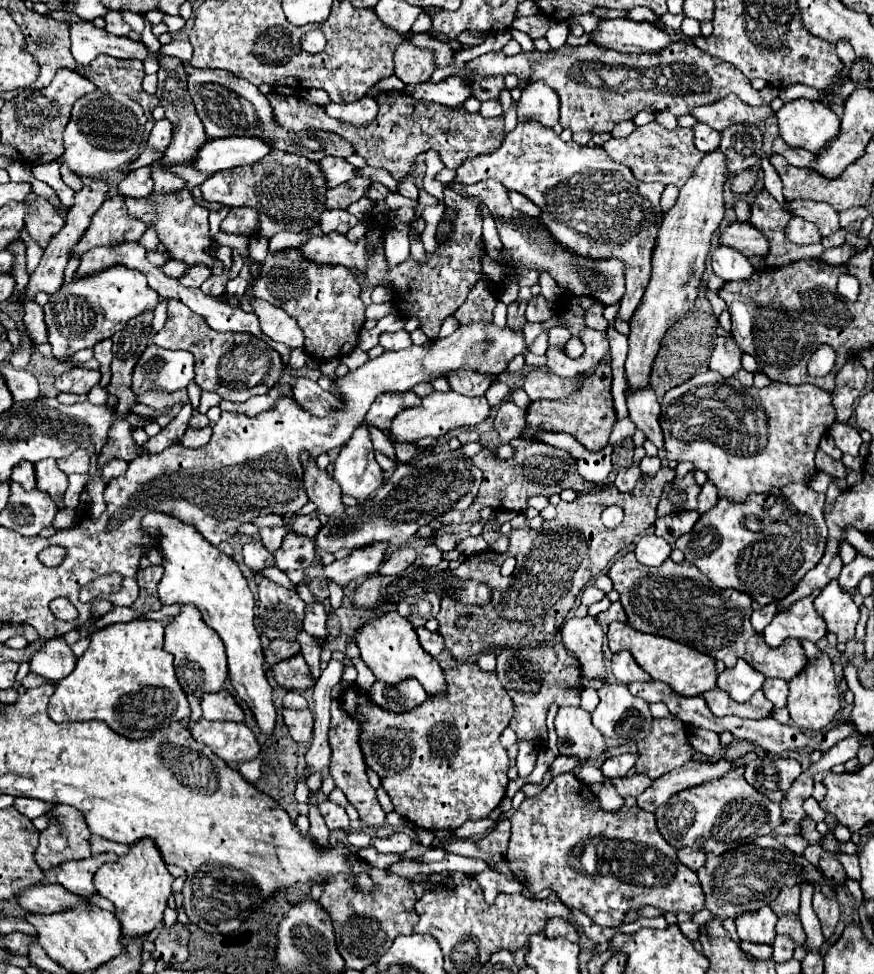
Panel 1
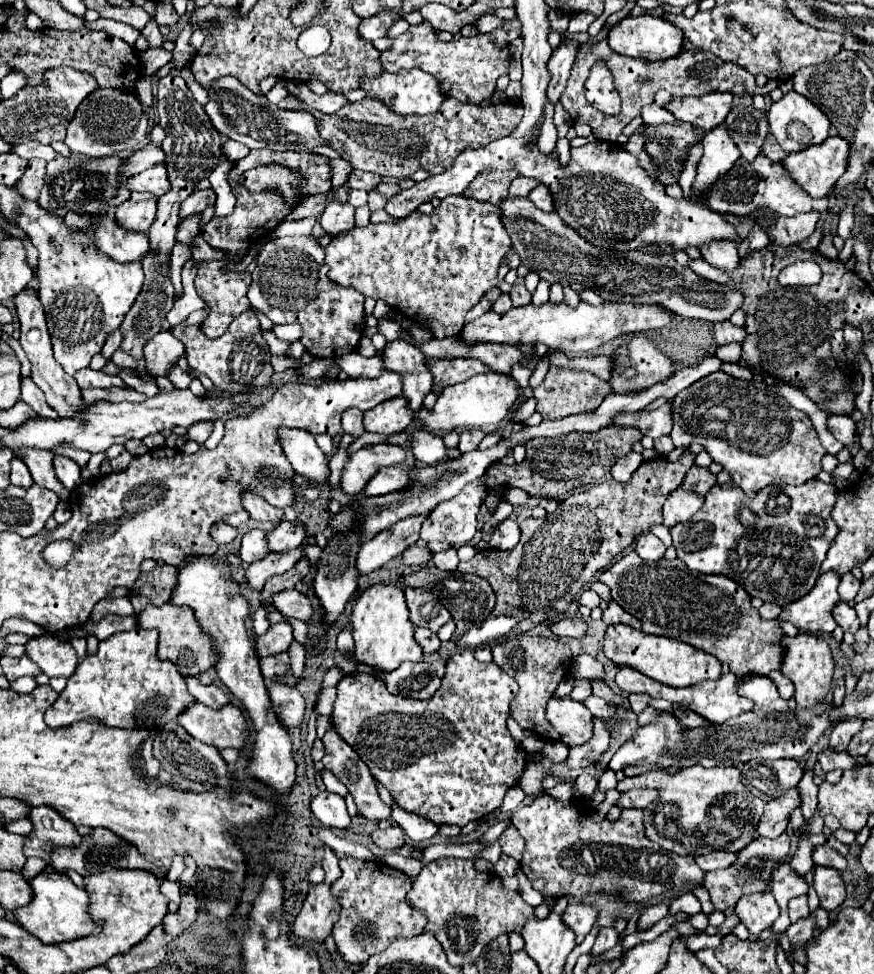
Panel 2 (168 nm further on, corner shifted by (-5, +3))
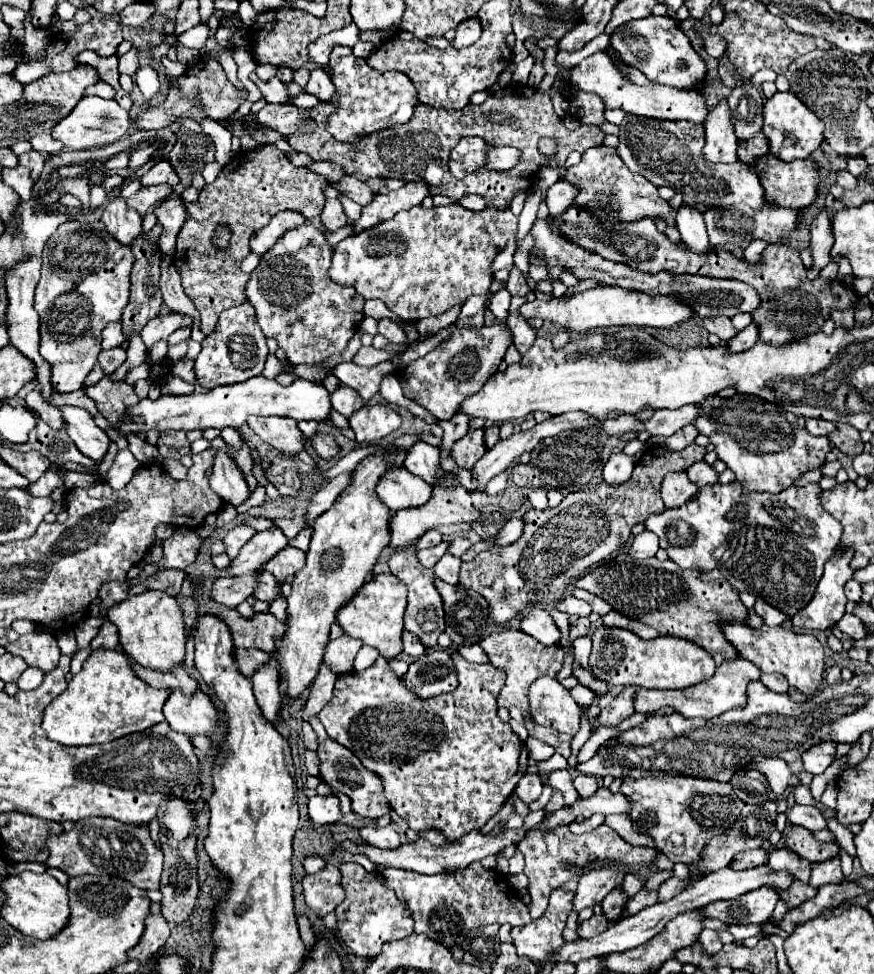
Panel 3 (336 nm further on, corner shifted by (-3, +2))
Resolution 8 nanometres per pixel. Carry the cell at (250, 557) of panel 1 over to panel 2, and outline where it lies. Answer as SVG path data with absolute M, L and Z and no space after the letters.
M251 530L243 536L241 540L241 560L251 564L257 560L263 560L269 554L269 548L265 548L265 532L261 530Z

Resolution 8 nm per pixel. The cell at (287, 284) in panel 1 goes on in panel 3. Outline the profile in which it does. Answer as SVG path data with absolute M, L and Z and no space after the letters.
M303 223L283 233L283 237L279 237L279 243L275 243L273 249L269 249L261 257L259 267L251 273L251 279L247 283L247 299L257 311L257 323L263 335L267 339L273 337L279 343L279 347L285 351L287 361L291 361L293 365L299 363L315 365L335 353L341 353L351 341L351 337L359 331L359 325L363 321L363 317L351 317L353 309L343 297L343 285L333 283L327 275L327 269L331 265L331 255L333 249L327 243L325 235L317 227Z

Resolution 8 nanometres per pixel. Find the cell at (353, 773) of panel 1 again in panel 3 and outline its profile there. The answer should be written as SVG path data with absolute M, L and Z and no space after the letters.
M311 717L309 723L311 723L311 727L315 729L315 733L319 735L317 755L319 755L319 759L321 759L321 773L319 773L321 779L323 779L329 787L333 787L333 789L345 793L345 795L351 799L351 809L353 809L355 813L359 813L361 817L379 819L379 817L383 817L385 813L389 813L387 799L383 797L383 783L379 781L379 777L375 777L375 773L371 773L369 769L365 769L363 763L361 763L347 747L343 747L343 745L339 745L337 741L329 739L325 727L321 725L321 721L319 721L317 717Z

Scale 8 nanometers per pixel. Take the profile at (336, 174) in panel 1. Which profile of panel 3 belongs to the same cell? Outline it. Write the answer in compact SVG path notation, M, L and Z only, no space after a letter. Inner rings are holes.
M259 145L257 149L235 153L217 179L203 187L195 203L183 201L187 205L187 221L179 231L173 263L181 275L185 295L199 311L199 329L203 335L213 333L217 319L225 309L247 301L245 285L249 275L241 271L241 261L251 251L251 235L263 229L279 211L299 211L305 219L319 217L325 205L323 187L327 187L327 179L323 175L311 173L305 167L295 167L275 145ZM219 223L229 225L233 231L229 249L225 251L211 245L211 235L217 231Z

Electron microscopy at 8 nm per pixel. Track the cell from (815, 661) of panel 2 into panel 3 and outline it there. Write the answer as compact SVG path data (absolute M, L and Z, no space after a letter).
M721 621L721 631L723 635L727 635L727 641L737 649L737 653L741 657L745 657L747 661L755 663L763 673L781 673L787 677L791 687L797 687L799 691L811 695L819 689L821 681L823 681L823 671L825 671L825 663L823 663L823 647L821 643L809 635L809 633L793 633L785 627L767 627L761 625L759 629L753 629L745 623L739 621Z

